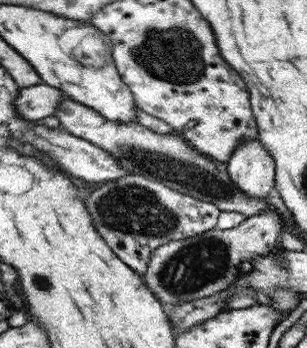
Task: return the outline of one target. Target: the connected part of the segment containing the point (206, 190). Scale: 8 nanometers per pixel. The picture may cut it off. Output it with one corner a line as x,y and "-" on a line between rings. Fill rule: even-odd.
68,97
62,98
52,116
59,121
59,129
111,154
127,174
141,175
149,180
160,182
167,188
214,204
223,212
238,212
248,217
255,216
263,210
271,210
271,208
276,210
264,198
249,197
241,192
241,189
237,189
225,169
218,170
210,158
195,151
179,134
153,133
137,123
114,124
102,118
91,108
86,108

